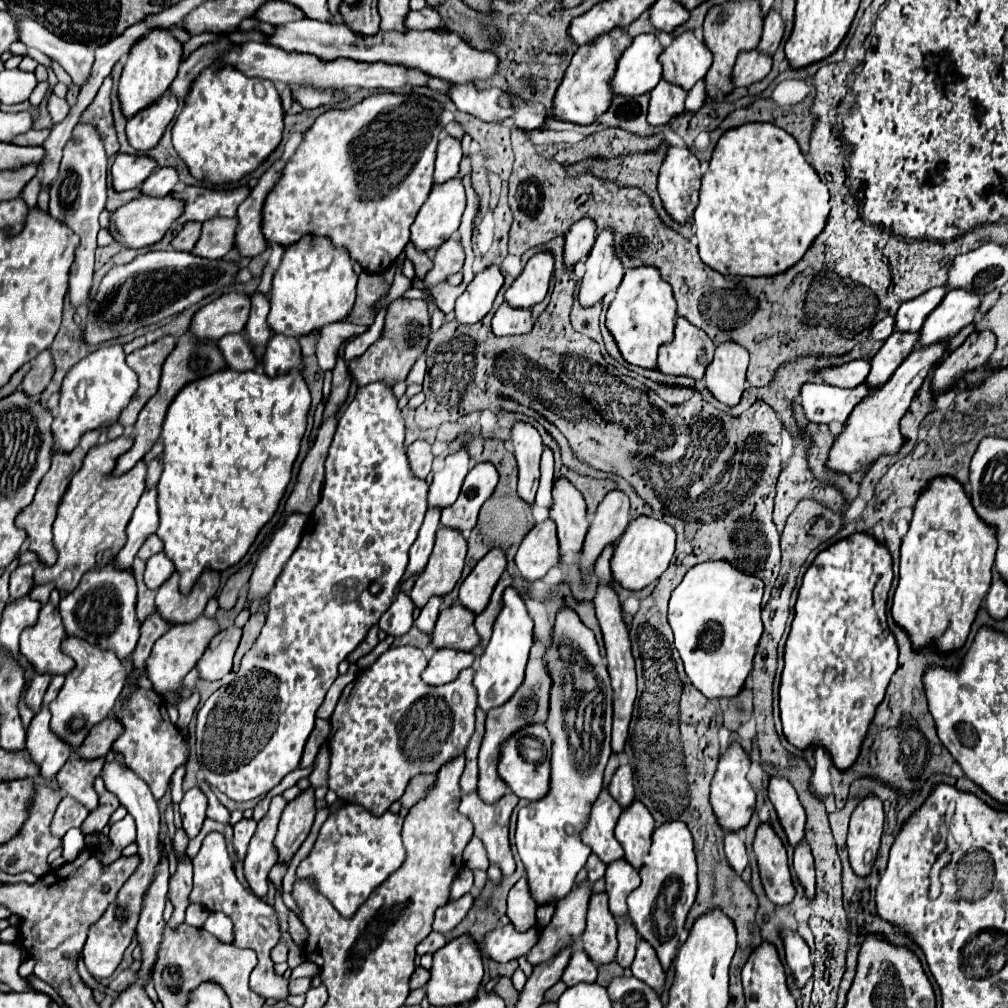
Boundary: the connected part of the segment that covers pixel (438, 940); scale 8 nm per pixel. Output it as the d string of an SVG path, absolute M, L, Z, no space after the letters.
M431 932L419 946L417 946L417 954L423 956L423 954L435 954L439 948L443 948L447 944L445 936L439 934L439 932Z

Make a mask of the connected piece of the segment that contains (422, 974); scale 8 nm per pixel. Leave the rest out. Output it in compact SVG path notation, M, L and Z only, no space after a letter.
M419 966L419 968L413 972L409 984L411 984L411 990L415 990L415 988L423 988L427 982L429 982L429 972Z

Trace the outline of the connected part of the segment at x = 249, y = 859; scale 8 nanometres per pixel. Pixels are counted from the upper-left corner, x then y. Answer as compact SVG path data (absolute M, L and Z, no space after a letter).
M277 794L271 798L271 806L267 816L259 822L255 836L251 838L247 856L245 856L245 880L251 892L257 898L267 896L267 874L277 862L277 850L273 846L273 838L277 834L277 824L287 800Z

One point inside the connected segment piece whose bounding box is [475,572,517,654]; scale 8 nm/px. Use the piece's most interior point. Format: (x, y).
(484, 622)

